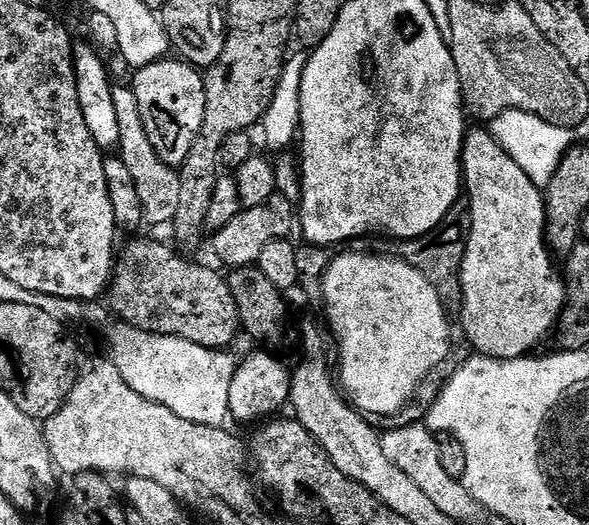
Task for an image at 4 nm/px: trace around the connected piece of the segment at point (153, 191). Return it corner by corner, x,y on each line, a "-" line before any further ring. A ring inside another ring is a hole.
113,86
114,108
117,111
120,141
118,154
129,165
129,173
133,173
133,181
137,181
137,194
141,196
141,209
144,220
150,223
170,224
173,213
177,213
177,189
179,188
179,172
174,167
165,165
161,157
149,145
149,137
145,137
145,125
141,125
141,113
137,109
137,97
130,86

